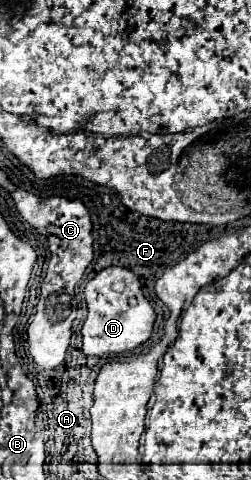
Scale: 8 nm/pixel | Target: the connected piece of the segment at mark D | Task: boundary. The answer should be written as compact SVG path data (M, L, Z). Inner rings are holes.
M108 266L100 270L86 284L84 296L88 316L82 326L82 352L86 356L102 356L132 350L150 338L156 314L150 302L144 298L142 284L132 270L120 266Z

